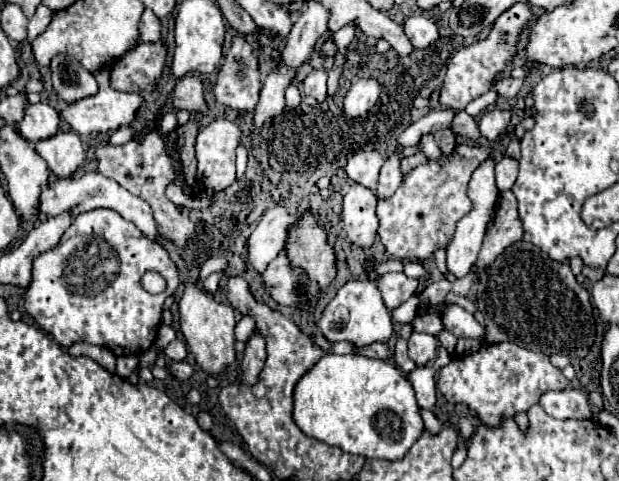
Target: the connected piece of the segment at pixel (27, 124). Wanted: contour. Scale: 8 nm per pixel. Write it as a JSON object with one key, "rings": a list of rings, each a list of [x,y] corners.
{"rings":[[[47,103],[29,105],[25,109],[23,121],[19,123],[19,133],[31,143],[55,135],[57,129],[59,129],[59,113]]]}

